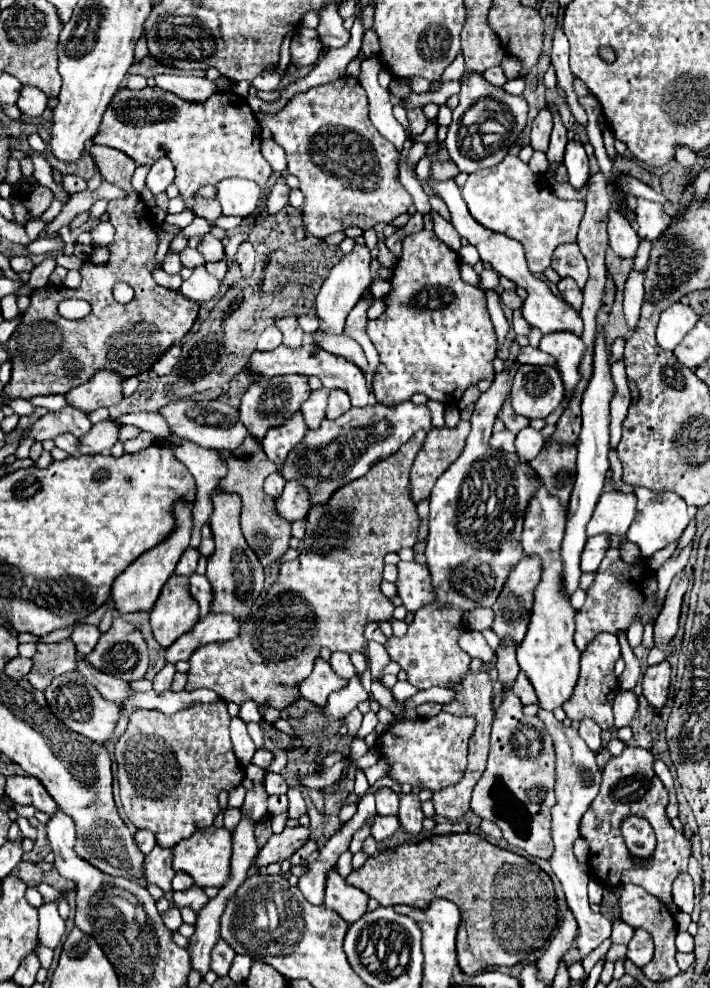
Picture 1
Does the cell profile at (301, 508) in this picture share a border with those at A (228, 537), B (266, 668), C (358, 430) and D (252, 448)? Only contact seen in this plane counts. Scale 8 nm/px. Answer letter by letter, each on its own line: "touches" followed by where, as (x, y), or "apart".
A: apart
B: touches (308, 511)
C: touches (304, 486)
D: touches (279, 512)

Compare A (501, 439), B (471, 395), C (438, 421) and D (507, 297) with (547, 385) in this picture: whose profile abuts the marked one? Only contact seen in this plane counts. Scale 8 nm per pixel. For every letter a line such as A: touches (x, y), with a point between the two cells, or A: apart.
A: apart
B: apart
C: apart
D: apart

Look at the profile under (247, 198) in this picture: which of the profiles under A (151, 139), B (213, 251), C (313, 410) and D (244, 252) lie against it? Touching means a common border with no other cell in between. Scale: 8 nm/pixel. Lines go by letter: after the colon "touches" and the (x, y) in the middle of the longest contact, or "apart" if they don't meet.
A: touches (241, 178)
B: apart
C: apart
D: apart

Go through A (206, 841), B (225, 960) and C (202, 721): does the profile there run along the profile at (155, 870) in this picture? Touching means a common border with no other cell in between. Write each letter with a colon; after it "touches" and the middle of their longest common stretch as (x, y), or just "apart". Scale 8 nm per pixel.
A: touches (172, 859)
B: apart
C: touches (164, 846)

